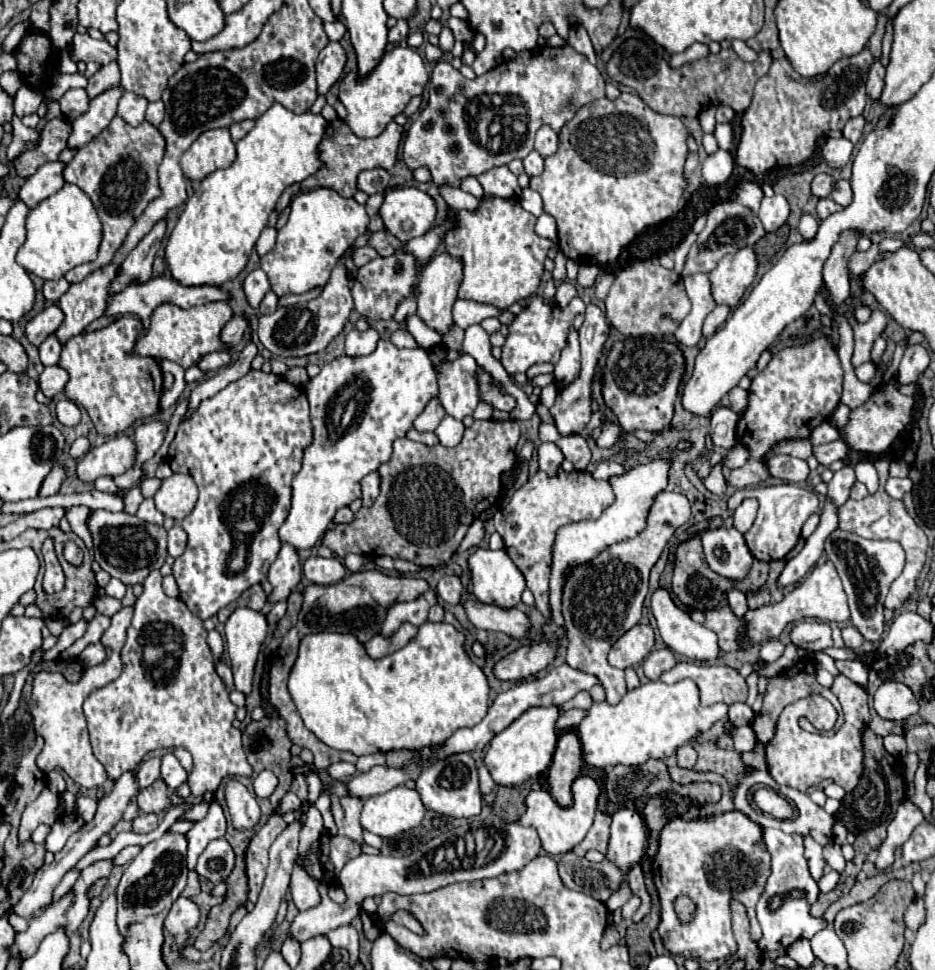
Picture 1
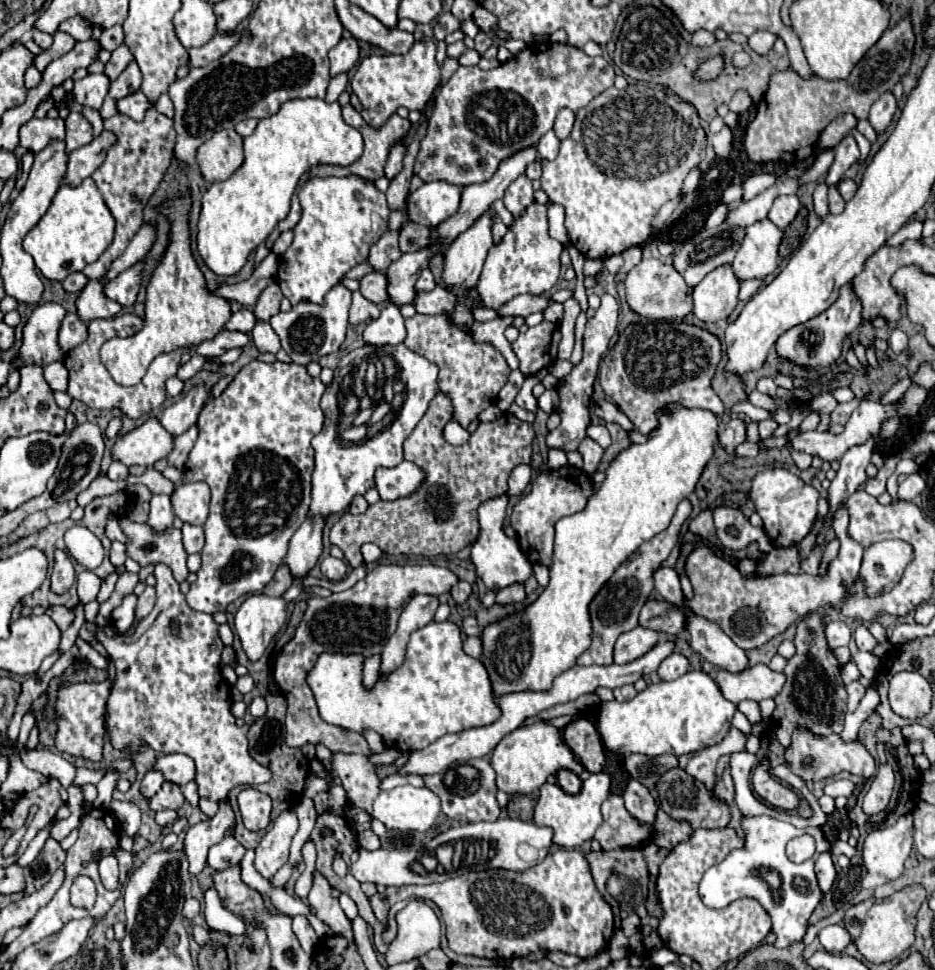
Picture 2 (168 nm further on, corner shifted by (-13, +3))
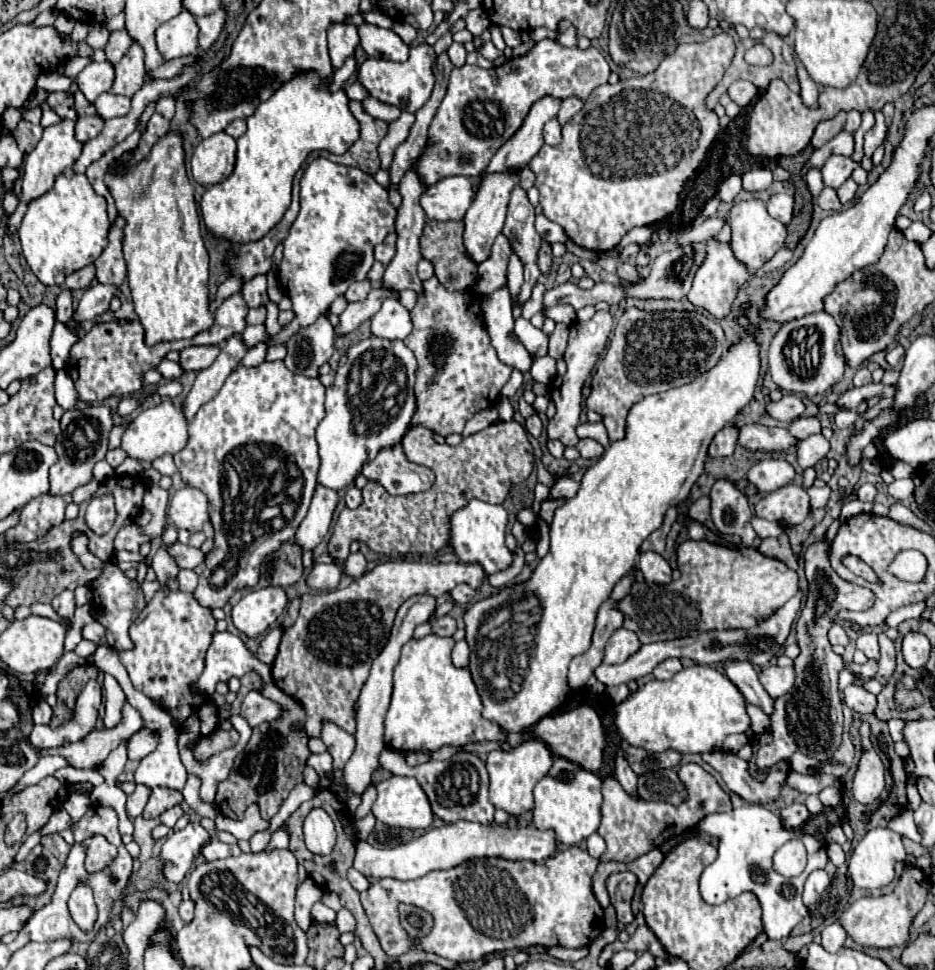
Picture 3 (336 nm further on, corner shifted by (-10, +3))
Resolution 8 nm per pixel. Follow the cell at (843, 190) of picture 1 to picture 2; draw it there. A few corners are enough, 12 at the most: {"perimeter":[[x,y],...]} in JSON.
{"perimeter":[[844,179],[838,191],[844,201],[854,197],[858,185],[852,179]]}

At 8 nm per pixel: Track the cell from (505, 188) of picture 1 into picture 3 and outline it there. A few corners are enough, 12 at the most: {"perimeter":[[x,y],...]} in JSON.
{"perimeter":[[519,185],[511,191],[503,235],[525,267],[523,307],[539,279],[535,211]]}

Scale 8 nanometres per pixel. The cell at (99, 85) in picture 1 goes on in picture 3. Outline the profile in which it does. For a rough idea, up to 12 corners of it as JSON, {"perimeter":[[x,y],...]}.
{"perimeter":[[125,29],[113,31],[105,47],[107,61],[117,65],[133,41]]}

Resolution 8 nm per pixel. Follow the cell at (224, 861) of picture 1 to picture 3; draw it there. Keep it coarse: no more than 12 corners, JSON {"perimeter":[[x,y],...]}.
{"perimeter":[[211,839],[203,847],[203,857],[207,861],[225,859],[239,855],[237,845],[221,843]]}

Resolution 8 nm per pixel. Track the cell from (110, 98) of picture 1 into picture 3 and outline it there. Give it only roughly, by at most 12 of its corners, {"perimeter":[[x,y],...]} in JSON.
{"perimeter":[[133,43],[115,65],[111,93],[133,97],[143,87],[143,49]]}

